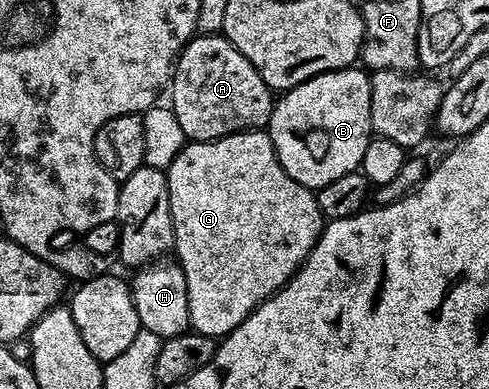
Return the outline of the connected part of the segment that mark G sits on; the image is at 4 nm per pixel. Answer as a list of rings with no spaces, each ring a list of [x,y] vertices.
[[[266,131],[233,133],[215,141],[190,141],[182,146],[176,159],[172,159],[165,174],[168,179],[168,195],[170,196],[172,223],[174,224],[173,252],[178,253],[176,261],[182,266],[184,279],[188,283],[190,329],[205,337],[221,339],[231,333],[237,325],[244,323],[244,319],[248,319],[248,315],[252,315],[254,310],[259,309],[273,293],[284,288],[290,282],[291,275],[306,262],[312,247],[316,247],[324,228],[324,218],[315,197],[315,190],[296,183],[296,179],[292,179],[292,175],[288,175],[288,171],[284,171],[284,167],[278,161],[270,134]]]

